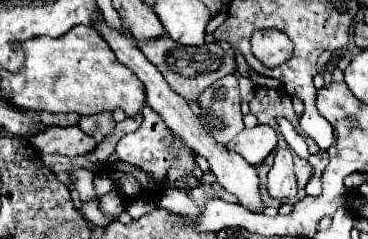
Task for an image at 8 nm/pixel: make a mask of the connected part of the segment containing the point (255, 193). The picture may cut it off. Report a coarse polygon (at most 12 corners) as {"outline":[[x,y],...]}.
{"outline":[[118,29],[100,35],[146,87],[146,103],[246,209],[262,213],[258,175],[206,133],[190,105]]}

